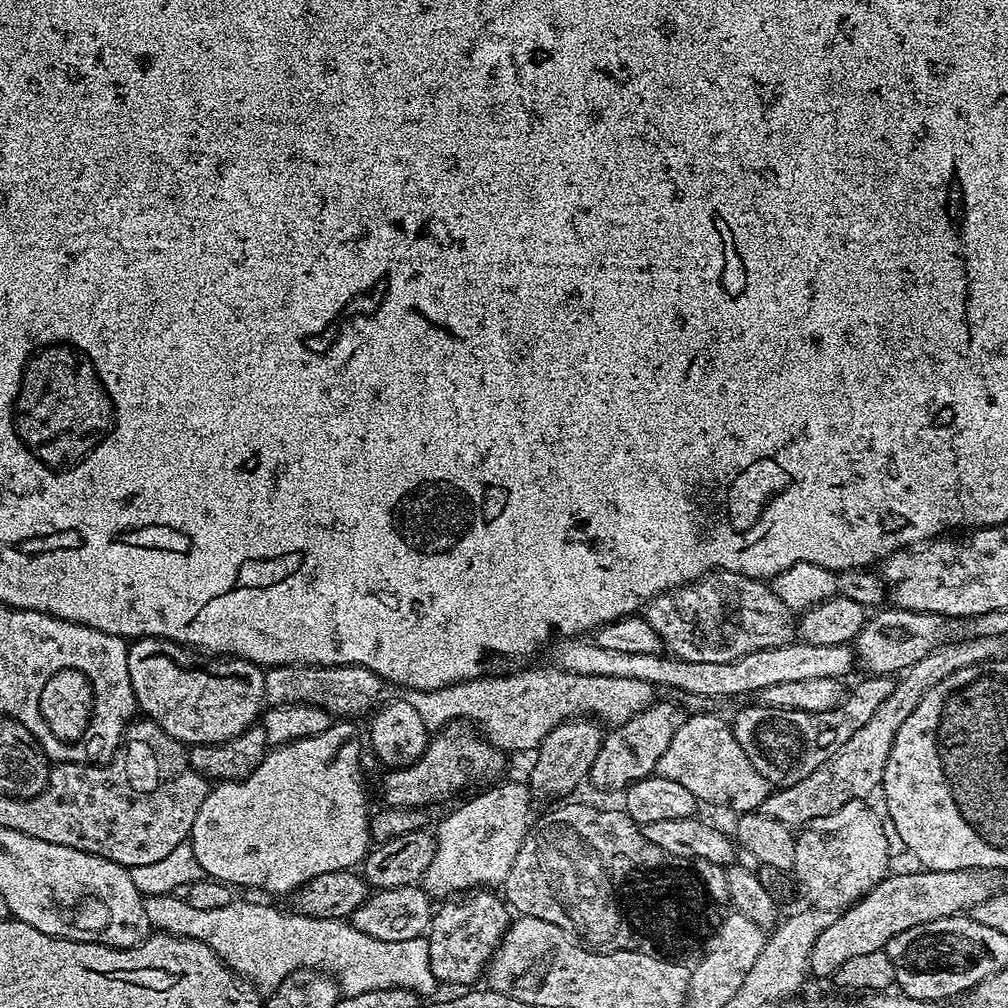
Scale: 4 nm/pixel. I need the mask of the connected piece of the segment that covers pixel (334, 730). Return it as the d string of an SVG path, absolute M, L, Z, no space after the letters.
M333 722L322 734L314 734L314 738L292 740L289 744L273 747L264 761L254 770L254 774L245 780L228 780L220 782L209 791L206 802L202 802L202 810L198 810L198 818L194 818L194 826L190 843L194 850L194 858L198 858L198 866L202 866L205 877L220 880L229 886L240 888L257 888L260 892L285 892L291 894L306 882L318 878L320 874L330 874L334 870L352 870L363 865L374 841L368 825L368 792L364 789L364 772L360 769L360 736L352 722Z

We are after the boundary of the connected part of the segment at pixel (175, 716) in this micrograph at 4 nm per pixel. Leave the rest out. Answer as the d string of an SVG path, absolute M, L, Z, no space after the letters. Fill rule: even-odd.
M143 636L141 640L131 641L128 646L130 686L134 690L137 709L147 719L162 726L166 734L186 746L221 744L230 738L241 736L247 728L253 727L261 719L266 708L265 669L259 664L235 658L212 658L208 665L204 665L199 659L203 660L193 649L157 636Z

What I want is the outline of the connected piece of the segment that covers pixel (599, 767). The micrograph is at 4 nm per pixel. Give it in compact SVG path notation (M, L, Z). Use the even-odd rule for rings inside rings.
M655 701L647 709L635 715L623 725L613 727L594 758L589 783L600 790L627 789L634 781L640 781L655 773L657 762L669 749L670 741L686 719L686 712L672 702Z

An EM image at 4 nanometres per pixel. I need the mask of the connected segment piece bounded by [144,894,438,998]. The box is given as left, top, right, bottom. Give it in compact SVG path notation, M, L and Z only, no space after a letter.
M180 894L146 896L144 905L146 918L150 918L153 929L206 942L206 946L210 946L210 950L214 950L214 954L218 954L218 958L222 958L222 962L237 976L260 990L275 990L291 972L300 968L314 968L331 974L344 996L357 996L370 990L405 988L421 998L427 998L438 988L438 981L430 970L428 941L424 938L410 942L381 942L378 938L370 938L370 934L362 934L362 930L355 928L348 920L310 918L295 914L283 916L278 909L271 908L268 904L255 904L252 900L240 898L233 899L226 906L218 906L218 910L194 910L194 906L190 906Z

